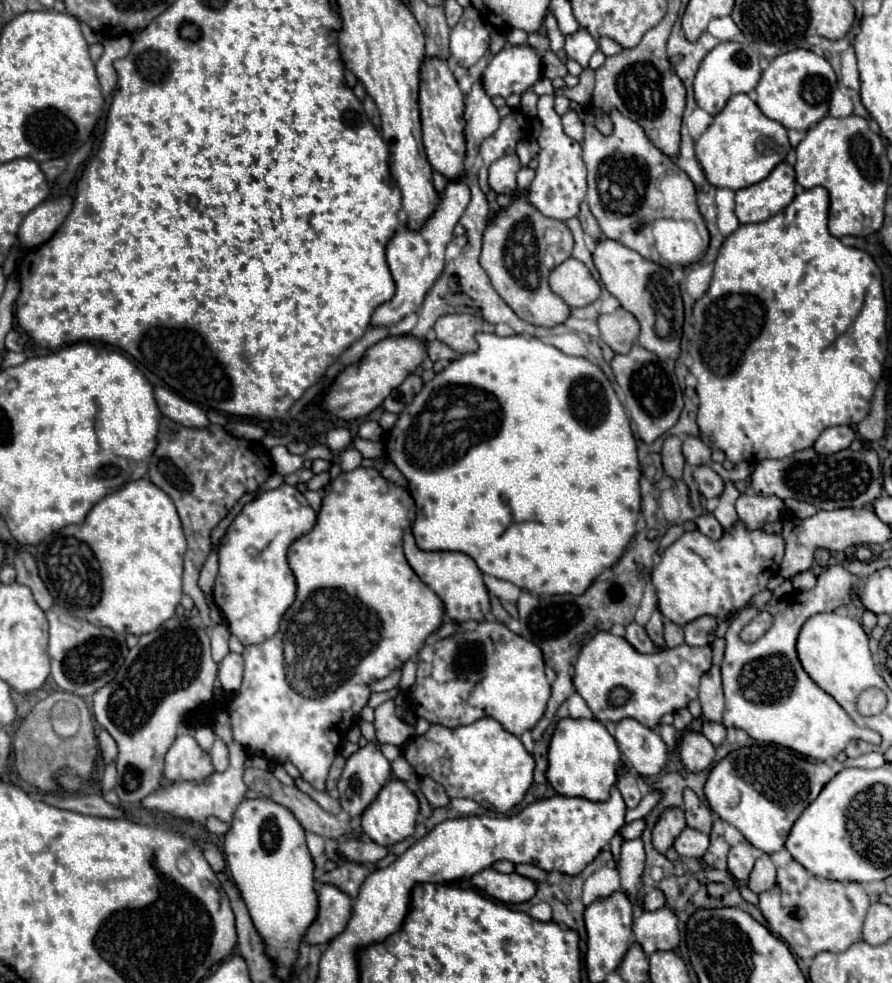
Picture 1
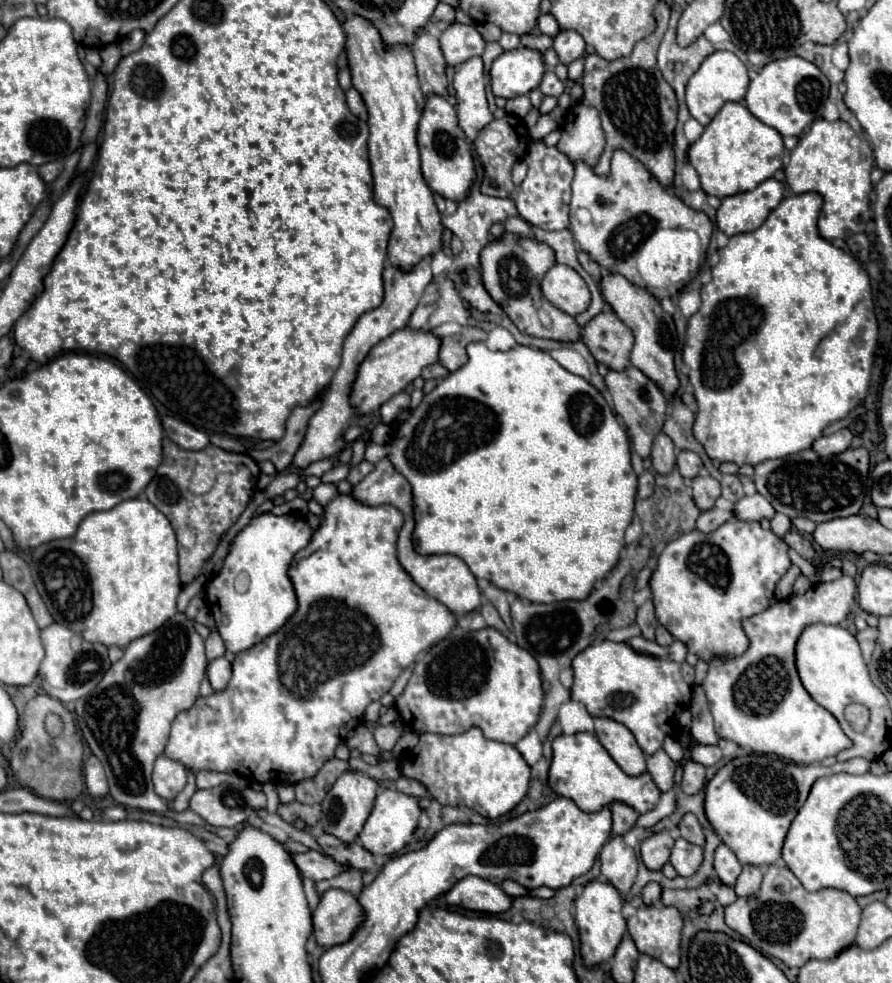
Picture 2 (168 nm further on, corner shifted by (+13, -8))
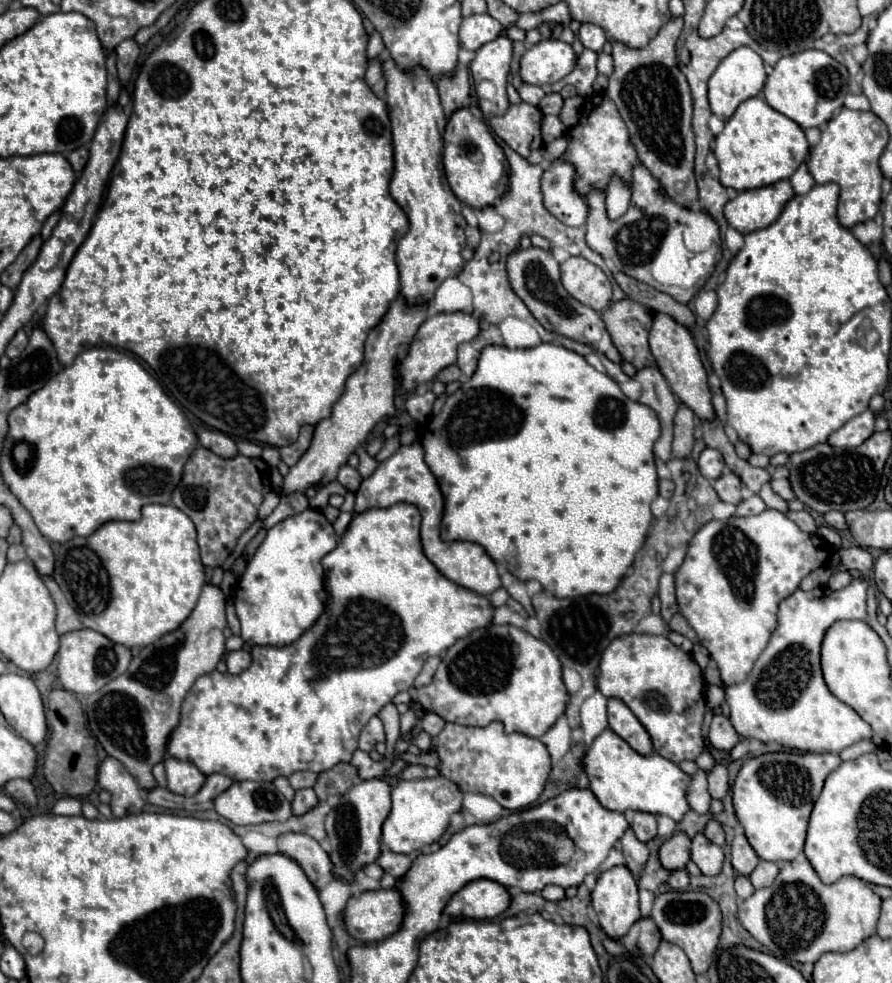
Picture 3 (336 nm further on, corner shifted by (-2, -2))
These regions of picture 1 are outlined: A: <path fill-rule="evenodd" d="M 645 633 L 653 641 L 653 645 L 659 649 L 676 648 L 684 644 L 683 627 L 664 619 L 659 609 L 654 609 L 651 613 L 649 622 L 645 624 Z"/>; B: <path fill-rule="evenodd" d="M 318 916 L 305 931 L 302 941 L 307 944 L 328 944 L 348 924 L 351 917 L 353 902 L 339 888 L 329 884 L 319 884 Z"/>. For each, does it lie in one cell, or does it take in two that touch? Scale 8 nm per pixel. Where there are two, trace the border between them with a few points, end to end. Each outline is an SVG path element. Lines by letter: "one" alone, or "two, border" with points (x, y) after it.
A: two, border (664, 619), (662, 624), (665, 646)
B: one

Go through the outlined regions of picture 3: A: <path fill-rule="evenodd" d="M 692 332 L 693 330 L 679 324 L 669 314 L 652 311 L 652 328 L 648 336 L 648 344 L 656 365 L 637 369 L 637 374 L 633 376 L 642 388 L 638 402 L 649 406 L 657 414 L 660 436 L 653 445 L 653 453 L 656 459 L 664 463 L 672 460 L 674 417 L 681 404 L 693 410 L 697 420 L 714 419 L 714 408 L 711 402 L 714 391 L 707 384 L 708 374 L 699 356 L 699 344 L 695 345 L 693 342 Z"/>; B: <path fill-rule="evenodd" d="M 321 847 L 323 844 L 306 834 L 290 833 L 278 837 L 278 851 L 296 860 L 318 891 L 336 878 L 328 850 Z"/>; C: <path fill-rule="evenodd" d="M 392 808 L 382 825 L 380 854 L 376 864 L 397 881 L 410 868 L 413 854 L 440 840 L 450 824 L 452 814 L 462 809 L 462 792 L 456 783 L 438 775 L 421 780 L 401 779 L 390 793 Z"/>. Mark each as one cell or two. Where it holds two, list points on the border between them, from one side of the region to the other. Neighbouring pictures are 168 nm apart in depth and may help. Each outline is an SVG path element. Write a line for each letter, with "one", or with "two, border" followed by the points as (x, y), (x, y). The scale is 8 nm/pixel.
A: two, border (656, 365), (668, 383), (669, 389), (681, 403)
B: one
C: two, border (381, 843), (384, 843), (392, 851), (411, 856)

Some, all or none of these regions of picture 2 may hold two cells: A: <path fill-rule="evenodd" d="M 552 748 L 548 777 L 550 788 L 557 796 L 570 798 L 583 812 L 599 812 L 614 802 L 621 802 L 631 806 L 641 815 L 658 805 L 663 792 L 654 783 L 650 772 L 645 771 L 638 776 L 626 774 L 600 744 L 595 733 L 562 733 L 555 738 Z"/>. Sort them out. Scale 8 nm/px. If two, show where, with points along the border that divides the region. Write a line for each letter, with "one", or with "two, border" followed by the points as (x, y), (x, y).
A: one

